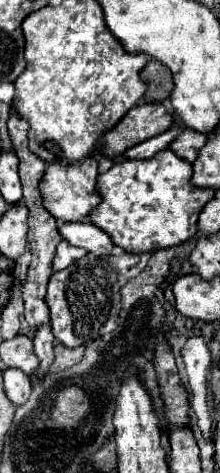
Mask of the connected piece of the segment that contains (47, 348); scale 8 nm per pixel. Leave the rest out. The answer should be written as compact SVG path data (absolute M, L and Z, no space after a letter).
M49 324L37 328L33 342L35 342L35 354L37 354L37 358L41 360L41 362L39 362L39 368L35 370L33 376L35 376L37 380L43 380L45 374L49 372L53 360L55 360L55 354L53 354L53 342L55 342L55 338L53 338L53 334L51 334L51 330L49 330Z

